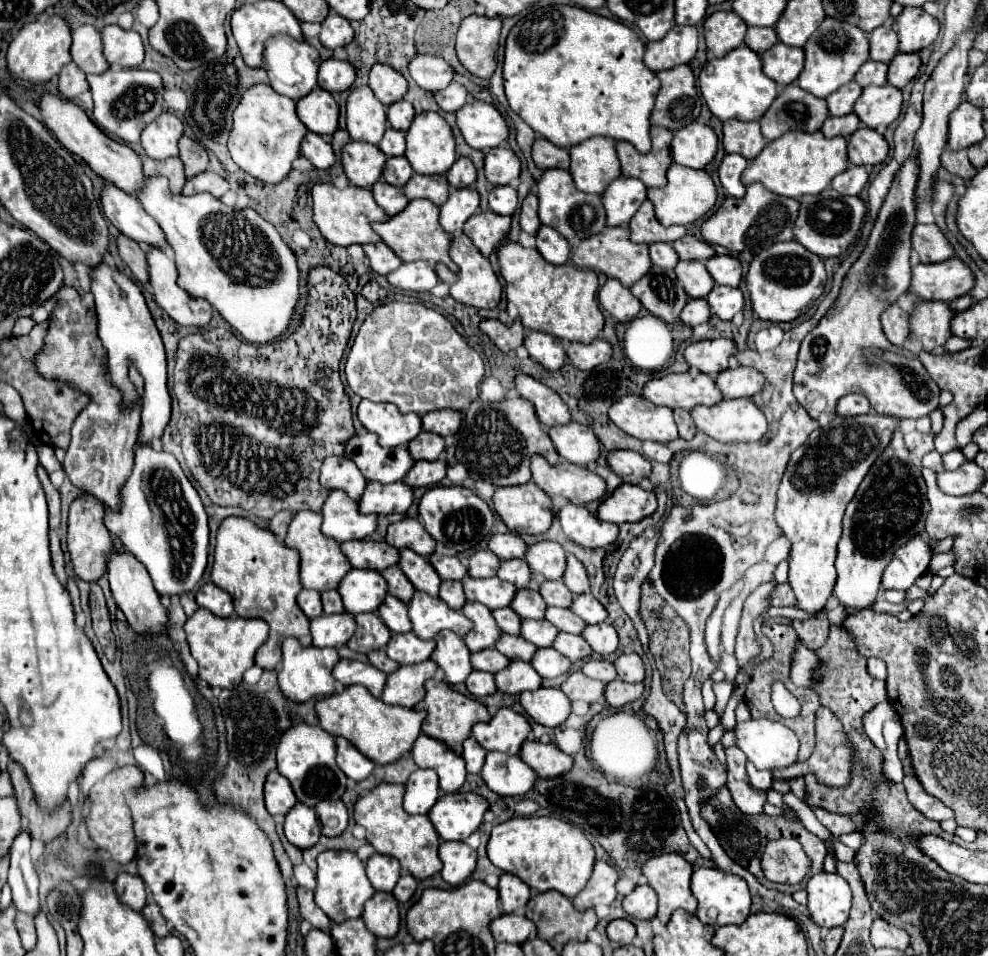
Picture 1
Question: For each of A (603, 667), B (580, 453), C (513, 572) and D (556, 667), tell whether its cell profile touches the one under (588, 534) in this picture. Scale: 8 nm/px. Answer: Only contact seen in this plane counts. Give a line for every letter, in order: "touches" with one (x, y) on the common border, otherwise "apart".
A: apart
B: apart
C: apart
D: apart

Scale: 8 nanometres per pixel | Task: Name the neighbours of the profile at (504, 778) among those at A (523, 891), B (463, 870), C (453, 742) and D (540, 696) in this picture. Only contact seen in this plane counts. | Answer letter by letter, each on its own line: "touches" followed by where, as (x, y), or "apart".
A: apart
B: apart
C: apart
D: apart

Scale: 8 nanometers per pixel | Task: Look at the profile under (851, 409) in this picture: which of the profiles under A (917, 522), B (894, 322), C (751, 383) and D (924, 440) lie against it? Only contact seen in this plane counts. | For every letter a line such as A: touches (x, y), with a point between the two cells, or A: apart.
A: apart
B: apart
C: apart
D: apart

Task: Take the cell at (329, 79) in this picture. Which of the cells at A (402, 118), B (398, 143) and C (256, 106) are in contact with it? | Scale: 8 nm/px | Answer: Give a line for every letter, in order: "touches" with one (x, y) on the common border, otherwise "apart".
A: apart
B: apart
C: apart

